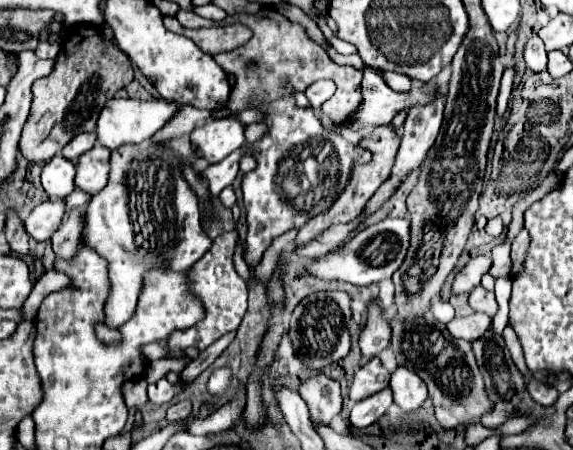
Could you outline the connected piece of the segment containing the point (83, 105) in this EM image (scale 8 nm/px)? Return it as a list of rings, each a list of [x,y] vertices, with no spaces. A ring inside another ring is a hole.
[[[81,25],[75,29],[67,29],[63,39],[63,53],[57,59],[53,73],[33,83],[33,105],[19,141],[21,155],[27,161],[39,163],[53,159],[75,135],[93,131],[101,107],[131,81],[133,69],[129,57],[113,47],[113,43],[105,45],[101,41],[99,27]]]

